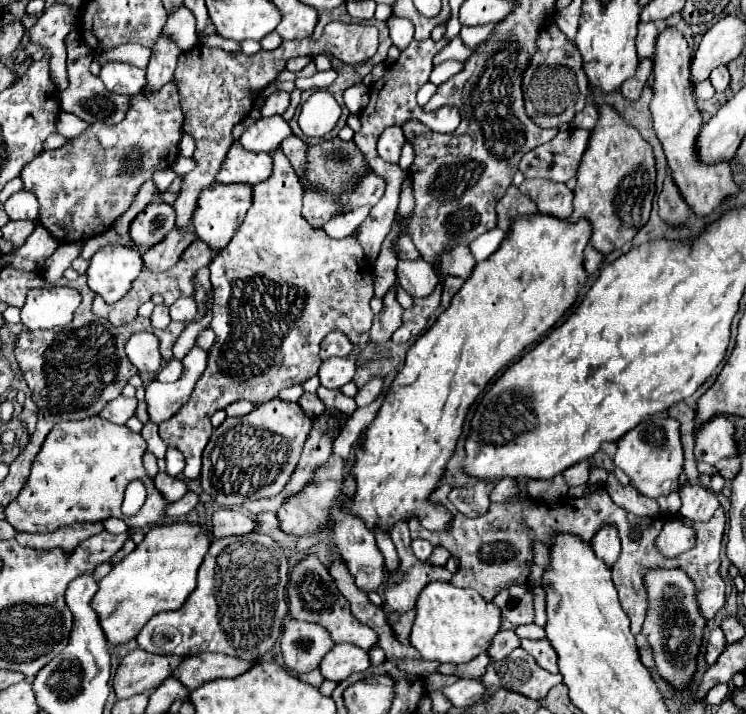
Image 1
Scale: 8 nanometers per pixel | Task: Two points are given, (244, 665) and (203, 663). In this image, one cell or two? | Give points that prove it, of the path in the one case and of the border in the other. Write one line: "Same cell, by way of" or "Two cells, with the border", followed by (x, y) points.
Same cell, by way of (224, 662)

